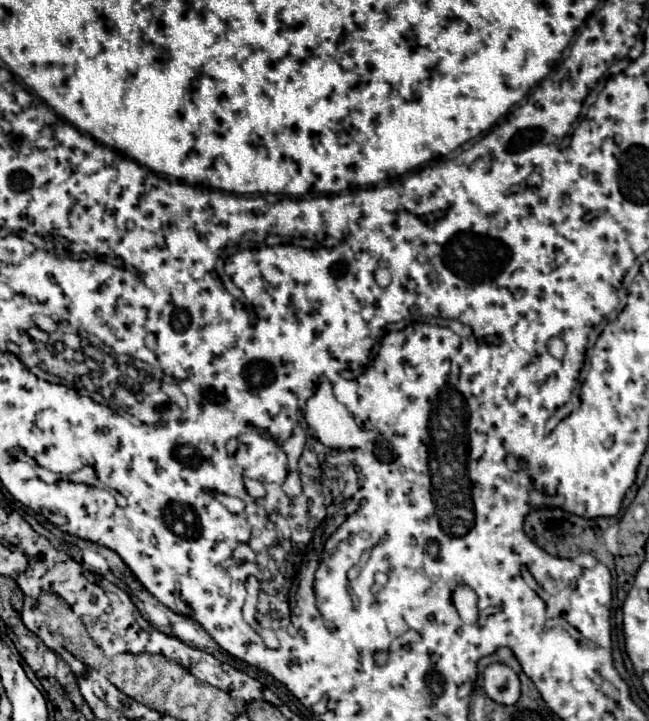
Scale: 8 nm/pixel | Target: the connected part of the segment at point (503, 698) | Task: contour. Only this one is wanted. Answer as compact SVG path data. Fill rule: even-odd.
M492 663L484 669L484 691L486 695L502 705L514 705L520 697L520 679L504 663Z

